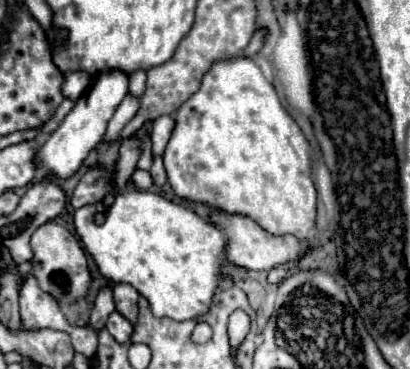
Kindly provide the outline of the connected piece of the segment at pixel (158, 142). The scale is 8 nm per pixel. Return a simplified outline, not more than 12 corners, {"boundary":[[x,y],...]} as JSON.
{"boundary":[[161,116],[153,122],[151,150],[161,156],[173,132],[173,118]]}

